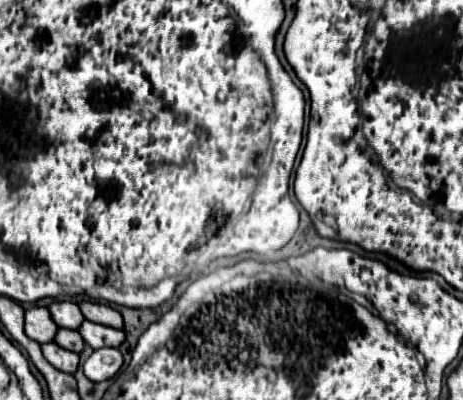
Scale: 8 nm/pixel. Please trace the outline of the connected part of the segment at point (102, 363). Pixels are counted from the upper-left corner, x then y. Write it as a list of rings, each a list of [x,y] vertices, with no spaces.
[[[104,347],[104,349],[98,349],[94,351],[86,363],[84,363],[84,373],[88,379],[100,383],[100,381],[106,381],[106,379],[112,379],[120,367],[124,363],[124,357],[118,349],[112,349],[112,347]]]

